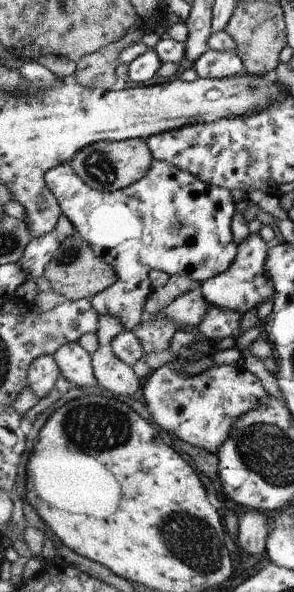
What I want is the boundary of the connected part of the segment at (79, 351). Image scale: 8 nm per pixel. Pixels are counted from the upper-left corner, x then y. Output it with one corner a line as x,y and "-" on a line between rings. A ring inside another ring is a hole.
79,342
63,346
55,358
63,370
62,376
70,382
85,388
100,385
94,366
94,353
87,352

